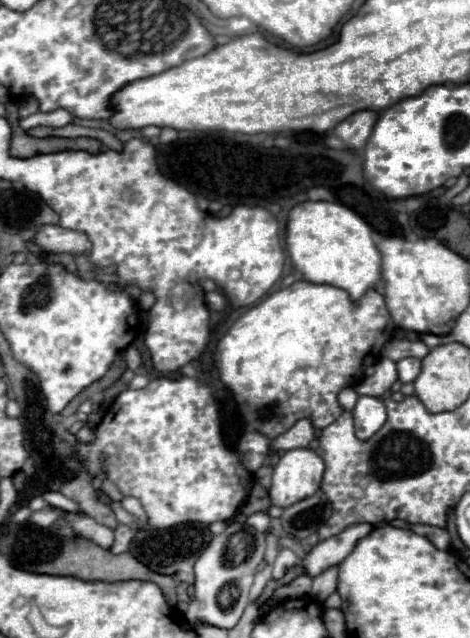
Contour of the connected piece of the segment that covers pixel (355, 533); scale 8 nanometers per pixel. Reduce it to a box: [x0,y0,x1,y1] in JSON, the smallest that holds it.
[303,524,371,576]

